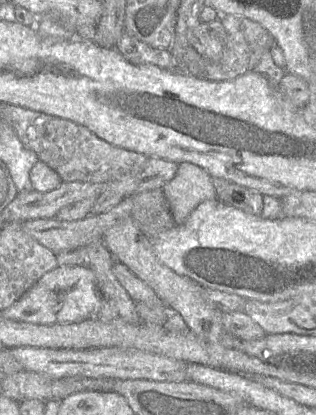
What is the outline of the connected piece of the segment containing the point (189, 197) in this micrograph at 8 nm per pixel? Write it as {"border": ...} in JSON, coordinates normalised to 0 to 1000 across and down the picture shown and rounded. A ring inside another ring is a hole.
{"border":[[[563,395],[554,424],[513,453],[560,542],[579,540],[639,487],[687,477],[674,429],[614,395]]]}

